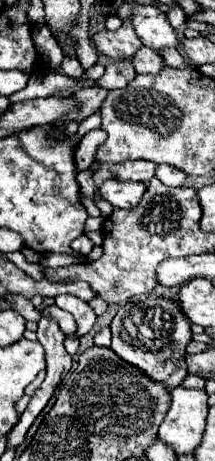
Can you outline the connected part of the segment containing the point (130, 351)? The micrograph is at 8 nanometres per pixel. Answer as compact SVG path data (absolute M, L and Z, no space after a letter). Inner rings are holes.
M155 295L133 299L119 307L111 321L111 333L111 349L117 351L117 355L127 363L139 367L153 381L163 381L169 389L173 389L187 377L185 347L193 339L193 331L191 323L175 301Z

